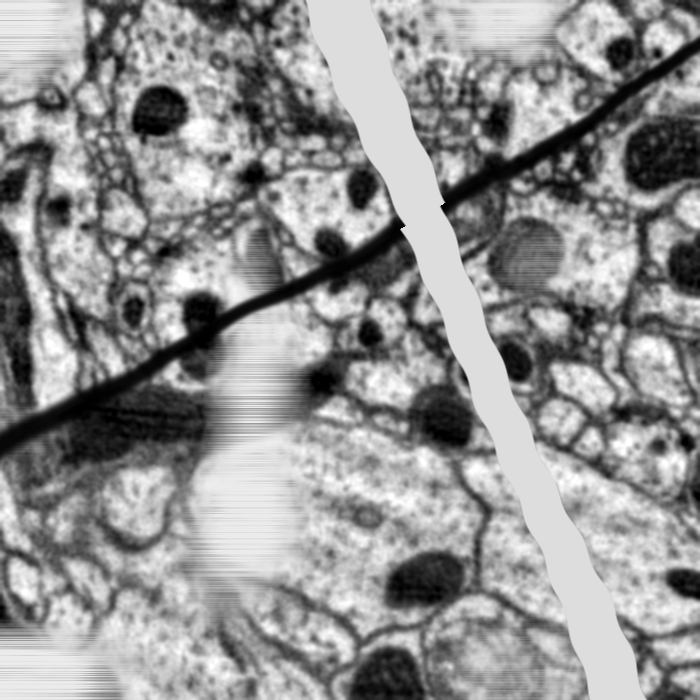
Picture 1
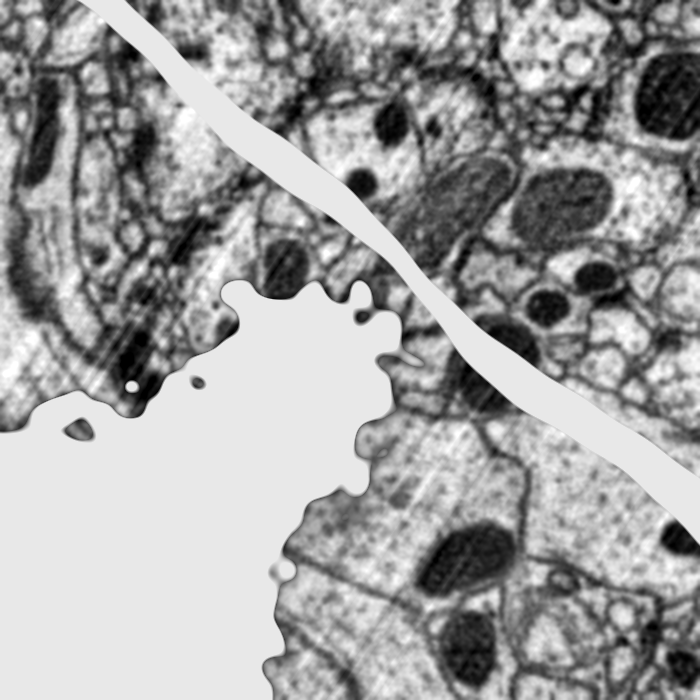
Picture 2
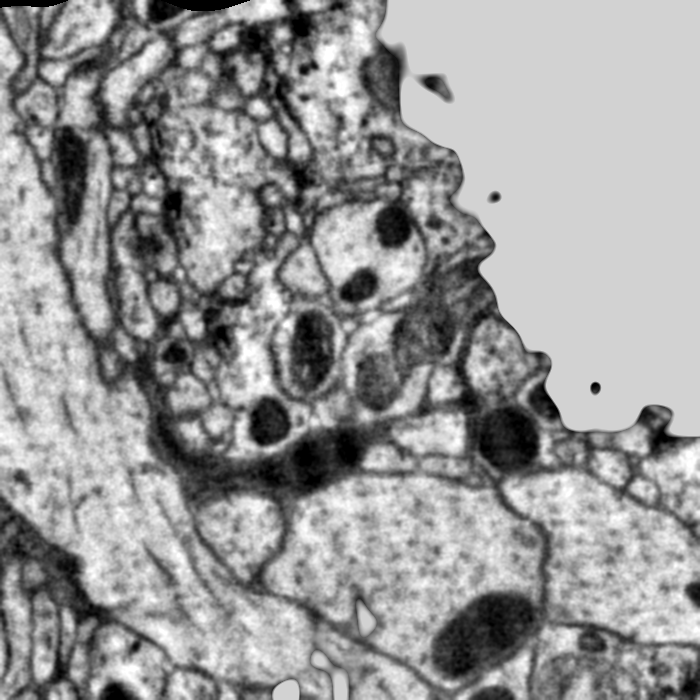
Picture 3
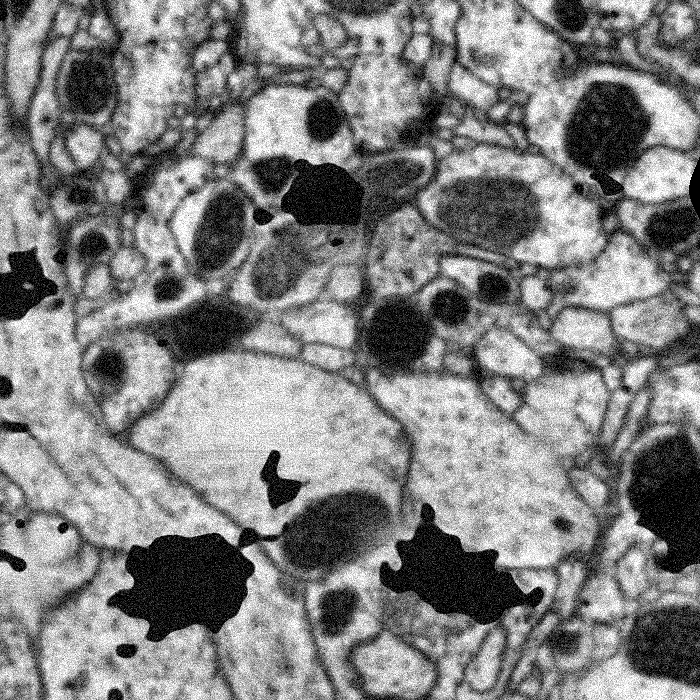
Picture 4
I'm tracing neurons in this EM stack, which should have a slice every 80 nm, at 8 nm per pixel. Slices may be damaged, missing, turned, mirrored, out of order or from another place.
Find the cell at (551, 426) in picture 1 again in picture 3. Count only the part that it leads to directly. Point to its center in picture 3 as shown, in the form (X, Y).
(612, 466)

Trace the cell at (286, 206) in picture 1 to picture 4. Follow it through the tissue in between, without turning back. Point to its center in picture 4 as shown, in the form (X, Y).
(295, 138)

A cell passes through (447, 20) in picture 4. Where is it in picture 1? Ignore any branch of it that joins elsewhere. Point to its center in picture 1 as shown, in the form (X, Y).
(490, 86)

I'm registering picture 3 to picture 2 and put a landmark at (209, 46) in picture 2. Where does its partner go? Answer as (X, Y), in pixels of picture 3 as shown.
(213, 137)

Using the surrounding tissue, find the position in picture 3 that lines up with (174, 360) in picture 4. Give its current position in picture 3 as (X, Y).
(290, 498)

